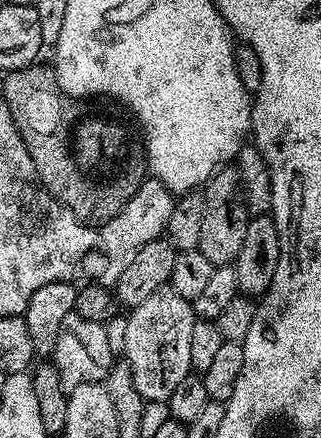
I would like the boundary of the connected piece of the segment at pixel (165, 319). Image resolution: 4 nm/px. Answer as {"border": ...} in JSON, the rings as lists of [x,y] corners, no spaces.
{"border":[[[170,287],[153,291],[145,303],[134,306],[127,317],[122,356],[131,368],[133,384],[144,402],[165,401],[191,372],[189,346],[196,320],[192,302],[181,299]]]}

